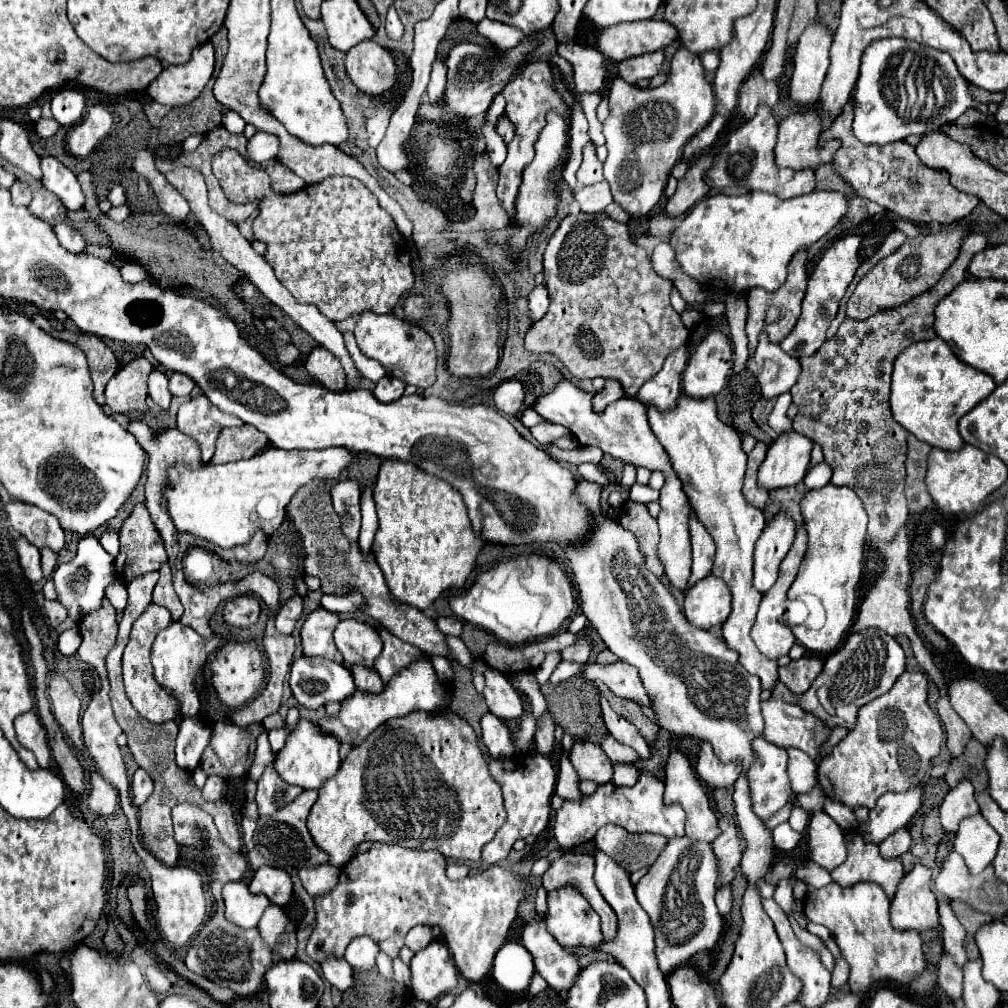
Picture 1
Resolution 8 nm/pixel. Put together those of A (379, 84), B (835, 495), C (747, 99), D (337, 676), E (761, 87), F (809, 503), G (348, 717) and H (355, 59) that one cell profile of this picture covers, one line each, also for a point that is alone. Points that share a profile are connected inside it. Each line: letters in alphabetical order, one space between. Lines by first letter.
A H
B F
C E
D
G

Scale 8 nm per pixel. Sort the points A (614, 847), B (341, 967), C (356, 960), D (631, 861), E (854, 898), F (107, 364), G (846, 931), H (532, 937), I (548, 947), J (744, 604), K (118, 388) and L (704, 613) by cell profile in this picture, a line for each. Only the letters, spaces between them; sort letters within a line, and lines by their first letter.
A D
B
C
E G
F
H I
J
K
L

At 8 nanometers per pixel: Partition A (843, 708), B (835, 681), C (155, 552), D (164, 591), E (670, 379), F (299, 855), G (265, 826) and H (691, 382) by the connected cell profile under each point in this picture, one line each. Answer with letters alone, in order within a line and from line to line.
A B
C
D
E
F G
H

